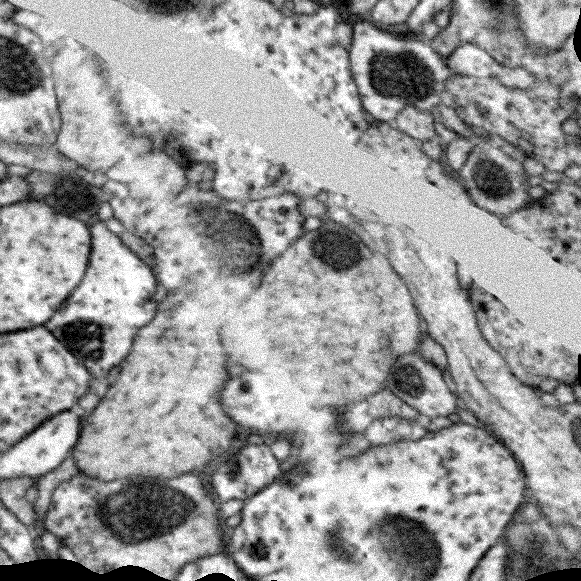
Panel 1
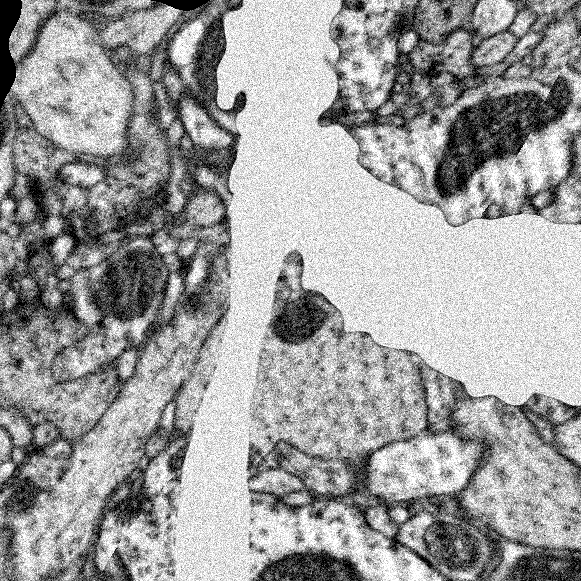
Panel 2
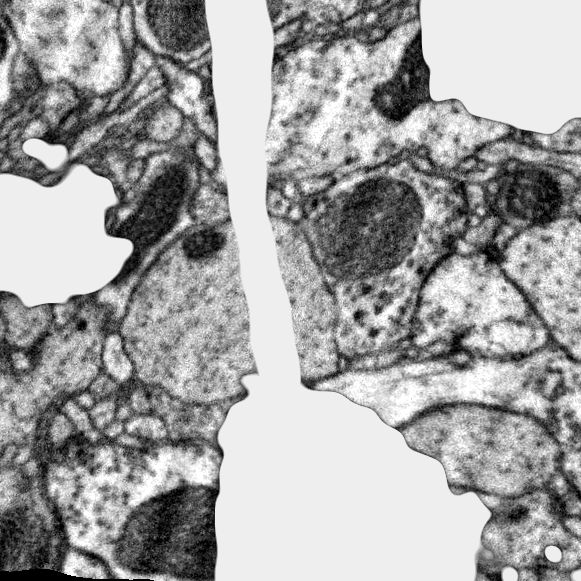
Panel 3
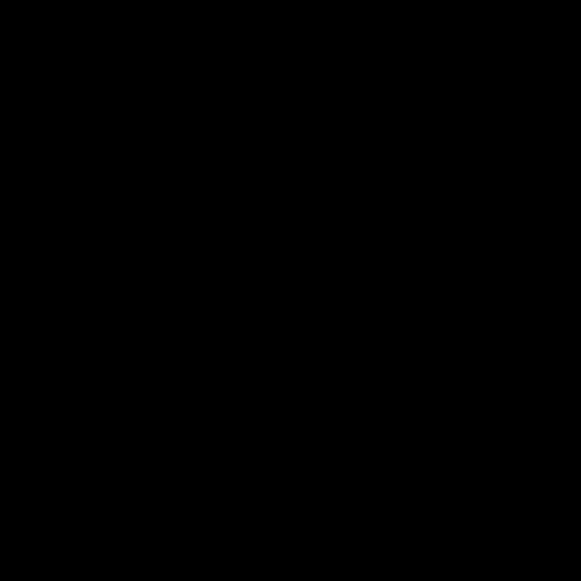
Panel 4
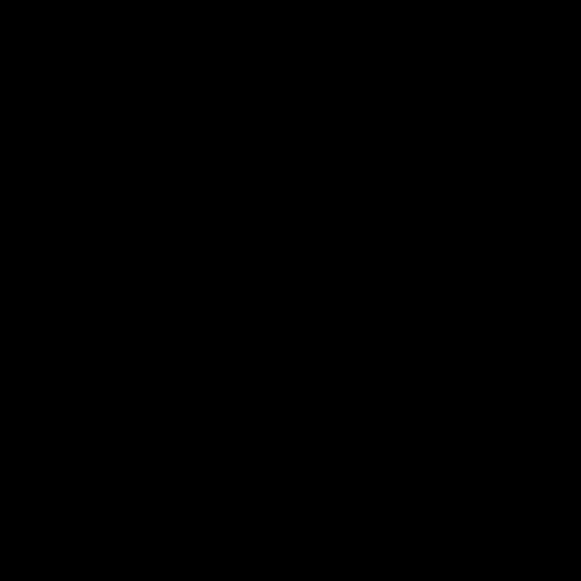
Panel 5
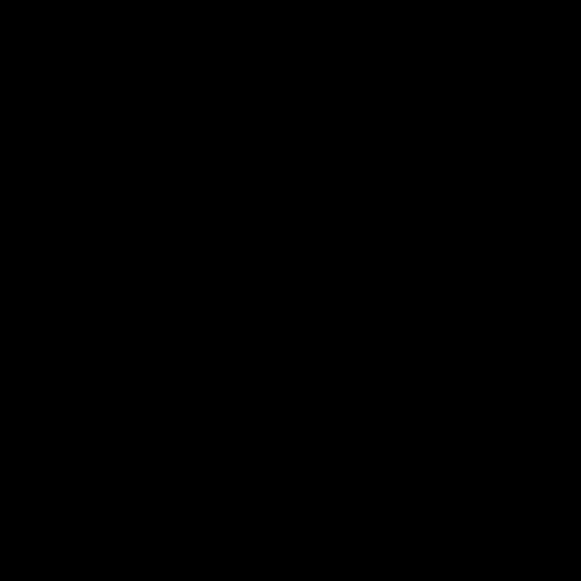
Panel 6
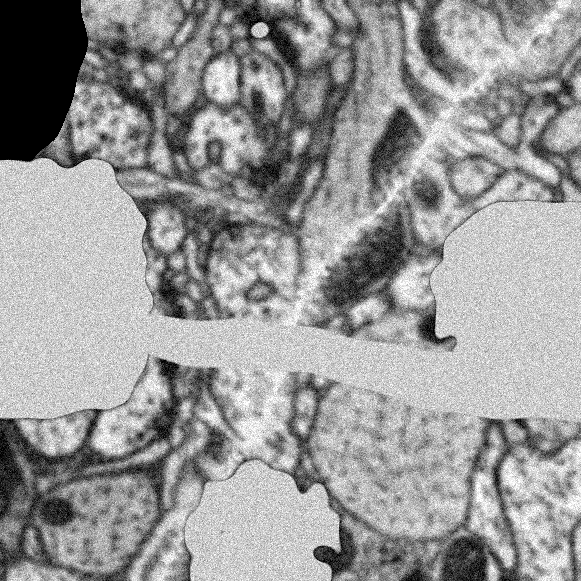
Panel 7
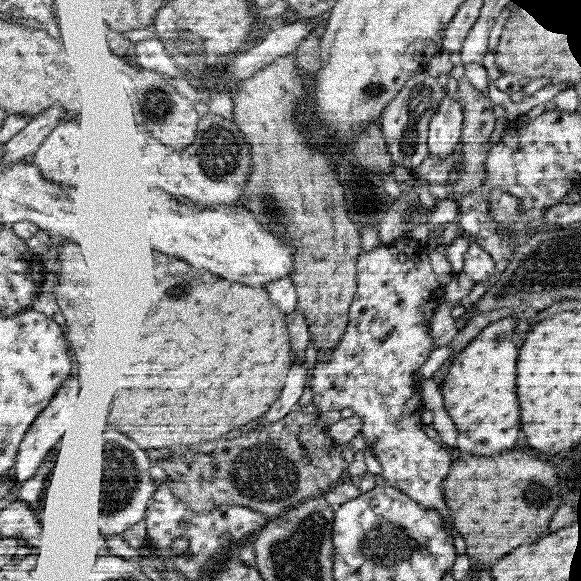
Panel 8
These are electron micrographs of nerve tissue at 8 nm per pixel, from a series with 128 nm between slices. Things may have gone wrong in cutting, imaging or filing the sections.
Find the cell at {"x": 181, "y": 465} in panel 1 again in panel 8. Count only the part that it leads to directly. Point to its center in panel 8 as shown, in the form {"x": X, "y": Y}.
{"x": 497, "y": 504}

